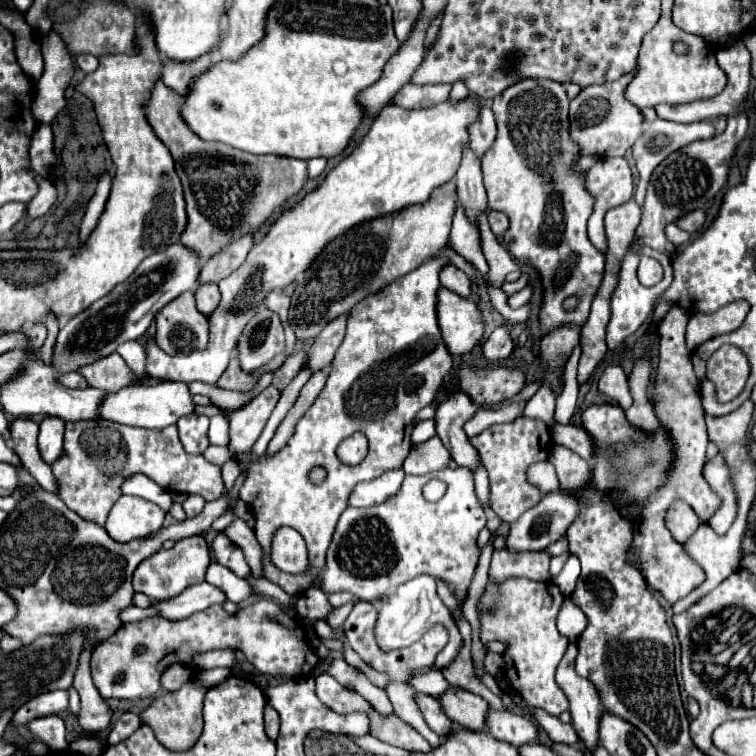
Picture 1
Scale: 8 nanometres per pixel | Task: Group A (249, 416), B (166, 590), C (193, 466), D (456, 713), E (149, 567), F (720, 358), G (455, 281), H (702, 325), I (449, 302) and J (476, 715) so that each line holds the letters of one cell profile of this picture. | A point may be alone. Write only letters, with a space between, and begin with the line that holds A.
A
B E
C
D J
F
G
H
I

